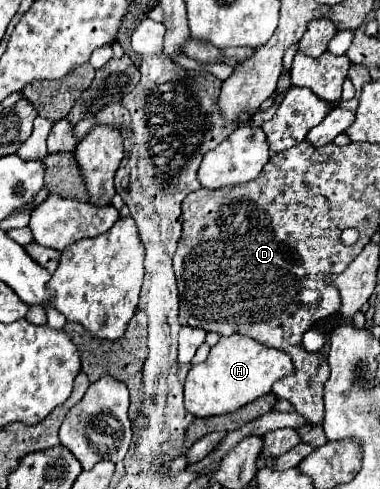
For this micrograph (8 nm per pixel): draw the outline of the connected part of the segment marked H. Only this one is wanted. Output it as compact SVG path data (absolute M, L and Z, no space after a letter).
M247 335L221 337L215 347L211 347L209 357L191 367L185 379L185 409L195 417L213 417L231 413L257 397L269 395L273 383L285 379L293 373L291 357L281 349L261 345Z

